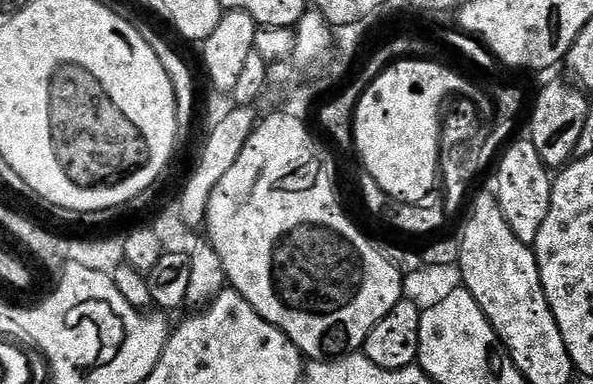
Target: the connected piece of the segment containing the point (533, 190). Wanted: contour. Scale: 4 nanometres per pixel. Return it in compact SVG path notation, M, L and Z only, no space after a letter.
M516 141L504 150L506 153L497 165L495 192L499 207L503 211L503 219L511 223L511 231L515 231L515 236L523 239L523 243L531 247L539 235L539 230L543 228L543 219L547 219L547 211L551 211L553 177L549 166L543 163L543 159L539 159L539 151L535 151L533 141Z

